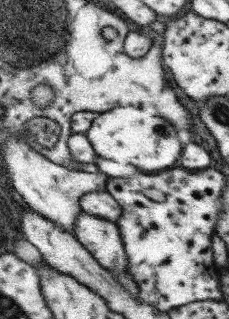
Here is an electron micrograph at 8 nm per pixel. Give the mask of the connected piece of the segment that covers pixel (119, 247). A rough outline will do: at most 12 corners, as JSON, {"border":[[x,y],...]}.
{"border":[[81,212],[76,238],[140,298],[117,222]]}

